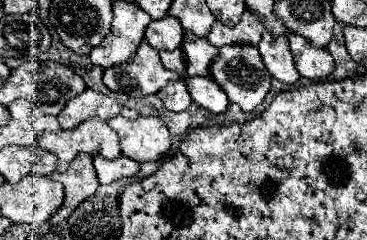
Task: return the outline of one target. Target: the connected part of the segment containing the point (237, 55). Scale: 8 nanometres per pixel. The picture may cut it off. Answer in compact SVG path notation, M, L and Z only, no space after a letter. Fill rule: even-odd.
M224 45L220 47L218 55L214 57L212 65L210 65L210 75L214 77L214 81L224 87L228 99L232 103L238 103L246 113L254 111L266 97L266 93L270 91L270 73L260 57L258 47L252 45Z

